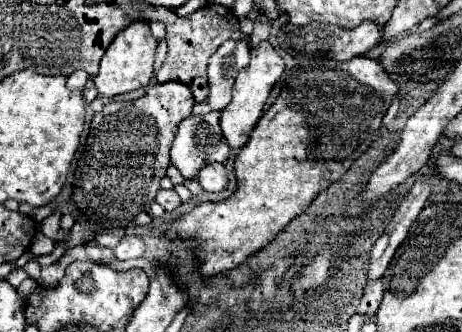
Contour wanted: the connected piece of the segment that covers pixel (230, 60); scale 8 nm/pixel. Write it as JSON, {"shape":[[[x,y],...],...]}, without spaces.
{"shape":[[[226,41],[210,57],[208,63],[208,99],[194,105],[194,115],[222,111],[230,103],[232,85],[240,69],[250,61],[250,45],[246,41]]]}

